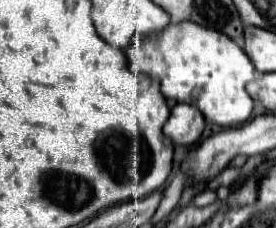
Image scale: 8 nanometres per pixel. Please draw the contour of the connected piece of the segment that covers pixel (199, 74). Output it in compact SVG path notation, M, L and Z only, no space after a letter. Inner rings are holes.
M179 22L179 24L169 24L159 36L147 38L143 42L135 40L127 48L127 58L129 58L129 68L139 74L149 74L151 78L157 78L161 82L161 94L165 98L171 98L175 102L187 102L191 106L197 106L201 114L205 116L207 122L217 124L217 126L241 126L249 120L253 112L253 98L247 94L245 86L257 78L257 70L245 50L231 40L229 36L203 28L195 22Z

